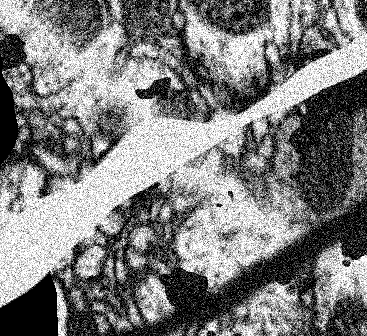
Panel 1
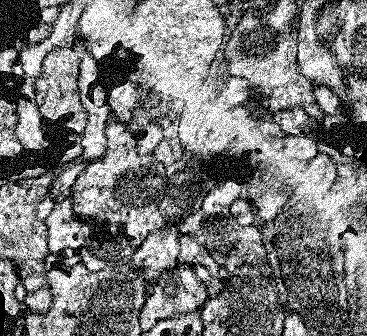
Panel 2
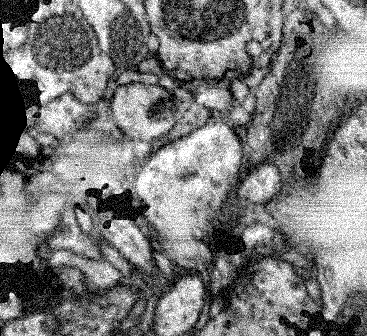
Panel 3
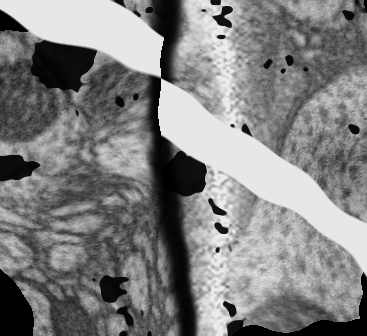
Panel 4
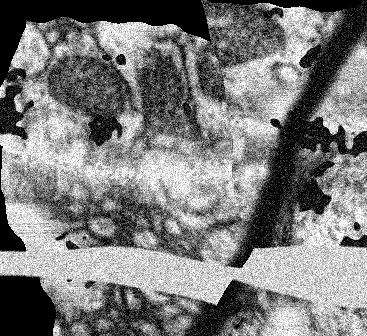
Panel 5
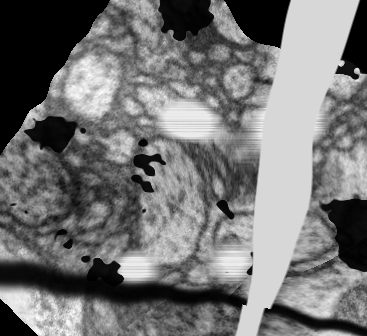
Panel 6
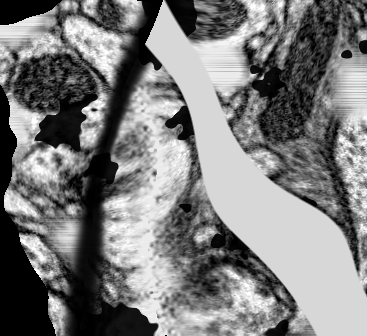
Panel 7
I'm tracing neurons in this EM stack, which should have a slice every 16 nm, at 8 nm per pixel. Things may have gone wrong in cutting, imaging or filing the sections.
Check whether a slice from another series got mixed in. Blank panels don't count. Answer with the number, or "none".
2

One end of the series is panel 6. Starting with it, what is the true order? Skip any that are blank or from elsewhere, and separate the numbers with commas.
6, 5, 1, 3, 7, 4

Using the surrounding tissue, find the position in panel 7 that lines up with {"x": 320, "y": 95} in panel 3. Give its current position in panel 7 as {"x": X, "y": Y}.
{"x": 330, "y": 71}

